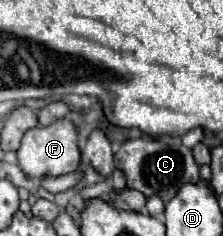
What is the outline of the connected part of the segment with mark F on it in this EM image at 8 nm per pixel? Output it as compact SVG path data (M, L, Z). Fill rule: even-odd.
M60 118L48 126L36 126L28 130L18 148L18 164L30 178L42 176L62 176L78 170L80 166L80 136L74 122Z

